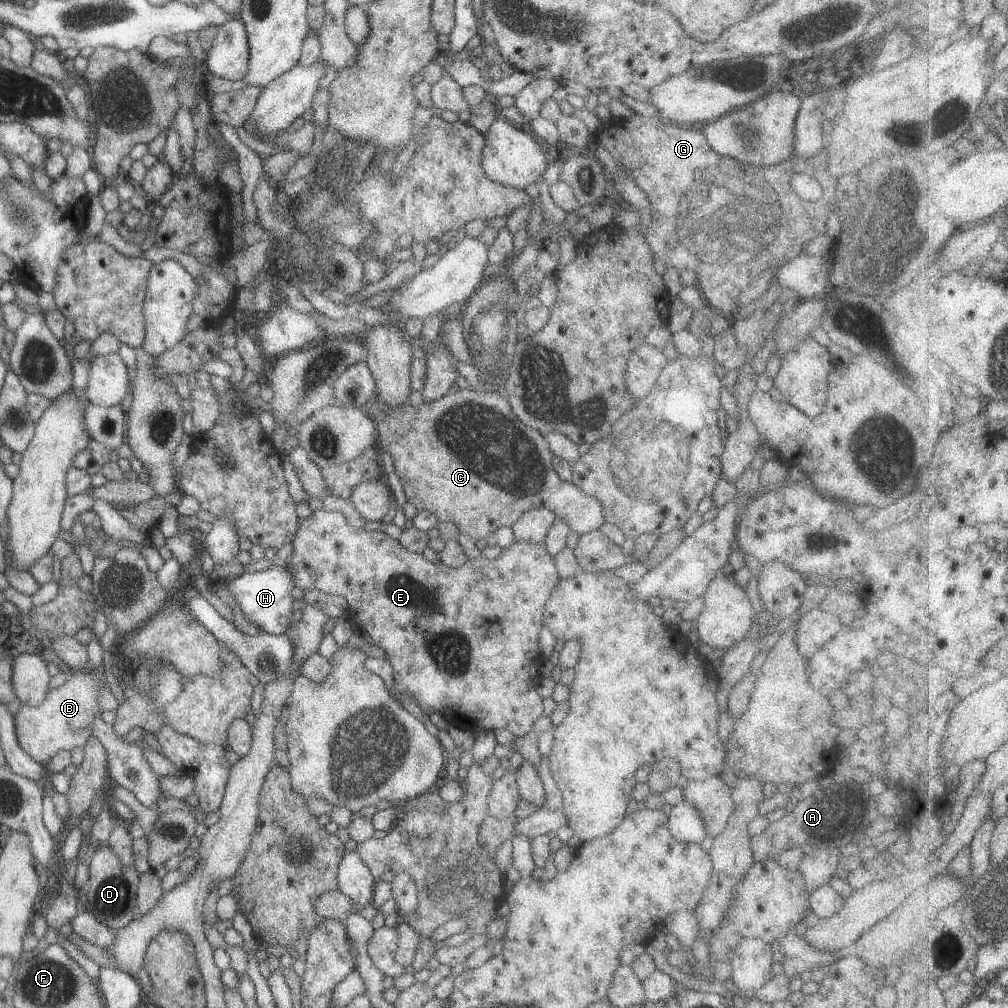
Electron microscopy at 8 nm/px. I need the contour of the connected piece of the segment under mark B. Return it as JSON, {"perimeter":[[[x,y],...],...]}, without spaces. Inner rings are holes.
{"perimeter":[[[107,662],[98,668],[98,670],[87,670],[86,672],[72,671],[68,679],[61,686],[54,689],[48,689],[43,700],[37,706],[20,705],[12,715],[14,722],[14,733],[16,741],[21,750],[34,760],[37,764],[44,765],[56,752],[70,751],[74,748],[82,748],[85,741],[92,735],[92,720],[99,716],[99,698],[97,695],[97,685],[105,684],[104,670]]]}

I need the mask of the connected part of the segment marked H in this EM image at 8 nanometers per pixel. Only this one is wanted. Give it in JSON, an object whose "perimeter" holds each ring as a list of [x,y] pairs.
{"perimeter":[[[276,562],[269,568],[260,571],[243,571],[241,575],[233,577],[225,584],[219,585],[219,587],[227,589],[230,596],[234,598],[235,604],[239,606],[245,620],[259,628],[263,633],[283,634],[294,620],[295,614],[291,613],[293,600],[289,596],[289,591],[294,586],[292,585],[292,576],[284,564]]]}

